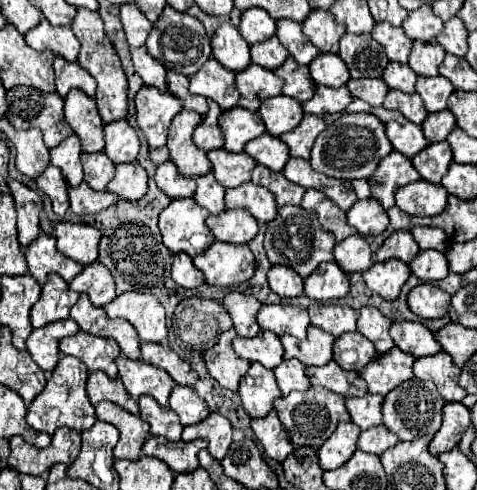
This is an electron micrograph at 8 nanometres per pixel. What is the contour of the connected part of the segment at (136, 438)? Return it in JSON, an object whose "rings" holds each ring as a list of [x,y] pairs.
{"rings":[[[108,401],[96,405],[96,419],[112,423],[120,431],[120,441],[114,449],[116,459],[134,461],[142,455],[142,445],[150,437],[150,427],[146,421]]]}

